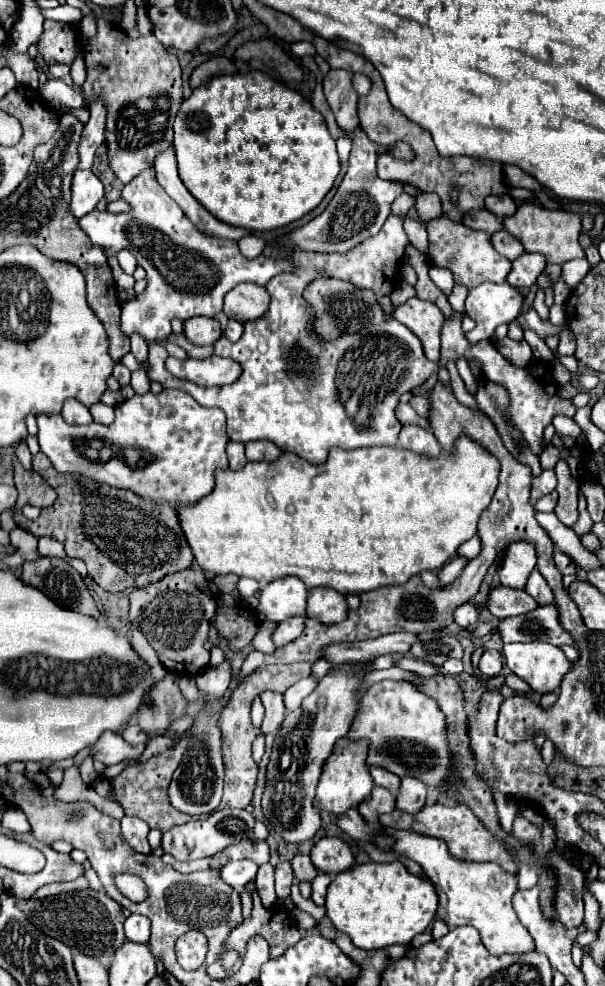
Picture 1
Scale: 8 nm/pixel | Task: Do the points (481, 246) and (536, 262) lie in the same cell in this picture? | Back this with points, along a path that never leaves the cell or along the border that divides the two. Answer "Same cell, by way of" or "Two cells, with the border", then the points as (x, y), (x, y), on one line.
Two cells, with the border (506, 282), (509, 271), (511, 271), (512, 262)

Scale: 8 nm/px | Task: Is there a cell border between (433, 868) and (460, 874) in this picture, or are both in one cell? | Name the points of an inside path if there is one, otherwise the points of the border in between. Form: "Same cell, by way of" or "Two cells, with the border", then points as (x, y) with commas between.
Same cell, by way of (444, 866)

